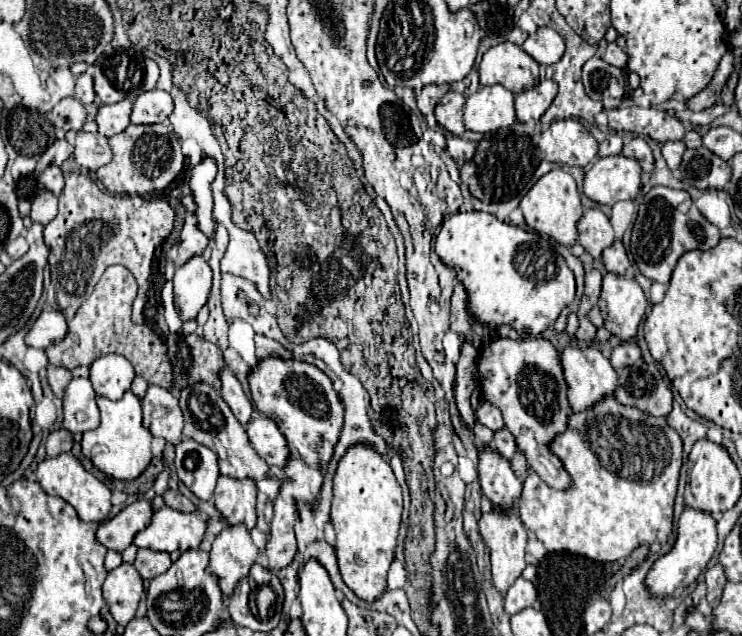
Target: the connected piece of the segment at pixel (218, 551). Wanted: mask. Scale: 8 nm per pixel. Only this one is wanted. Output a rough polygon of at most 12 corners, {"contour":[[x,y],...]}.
{"contour":[[244,525],[212,543],[206,571],[218,577],[224,605],[256,563],[258,547]]}

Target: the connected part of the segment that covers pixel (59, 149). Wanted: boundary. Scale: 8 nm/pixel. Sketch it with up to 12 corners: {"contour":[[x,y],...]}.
{"contour":[[56,141],[38,159],[36,171],[60,165],[70,157],[72,145]]}

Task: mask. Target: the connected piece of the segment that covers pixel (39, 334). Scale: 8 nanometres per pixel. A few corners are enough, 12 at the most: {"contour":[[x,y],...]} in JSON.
{"contour":[[44,309],[28,331],[30,347],[46,349],[68,333],[60,311]]}

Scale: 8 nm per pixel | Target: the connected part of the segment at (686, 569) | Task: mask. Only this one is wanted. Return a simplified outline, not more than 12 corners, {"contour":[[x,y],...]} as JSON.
{"contour":[[684,507],[674,547],[646,577],[654,597],[694,583],[718,545],[716,519]]}

